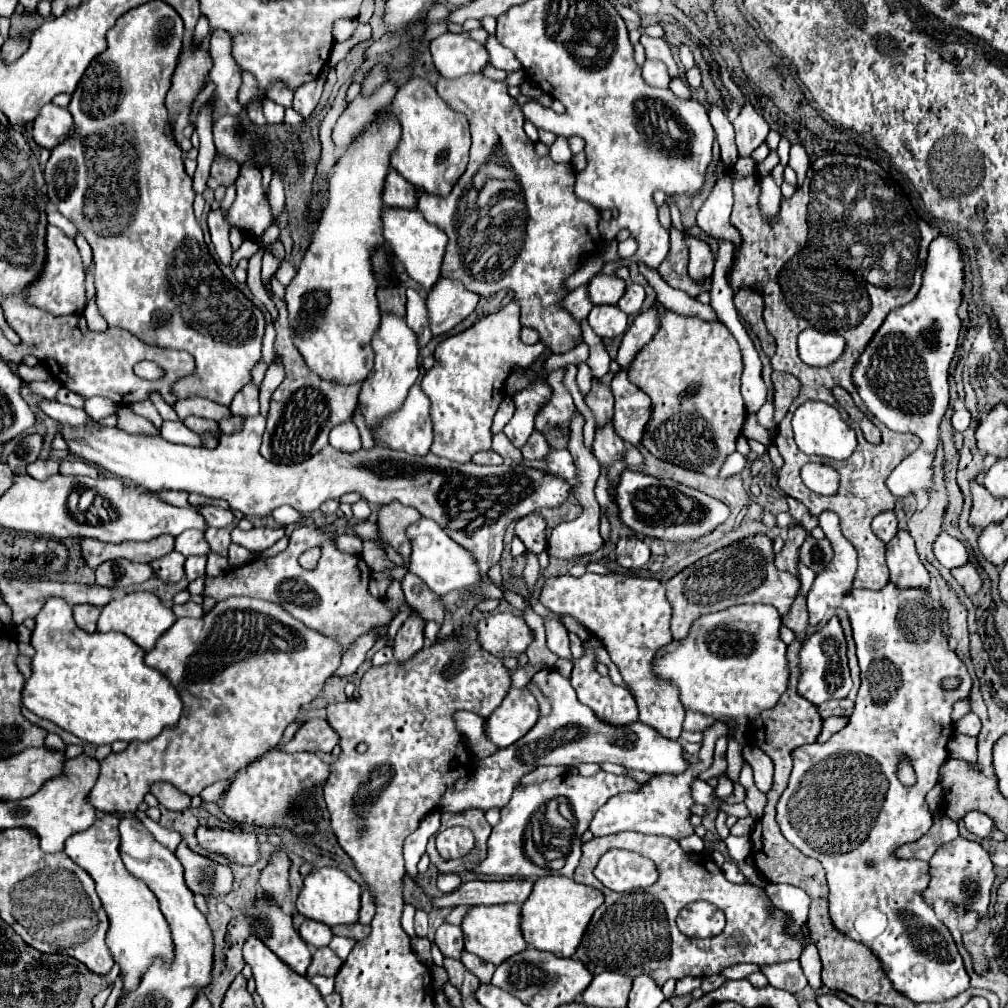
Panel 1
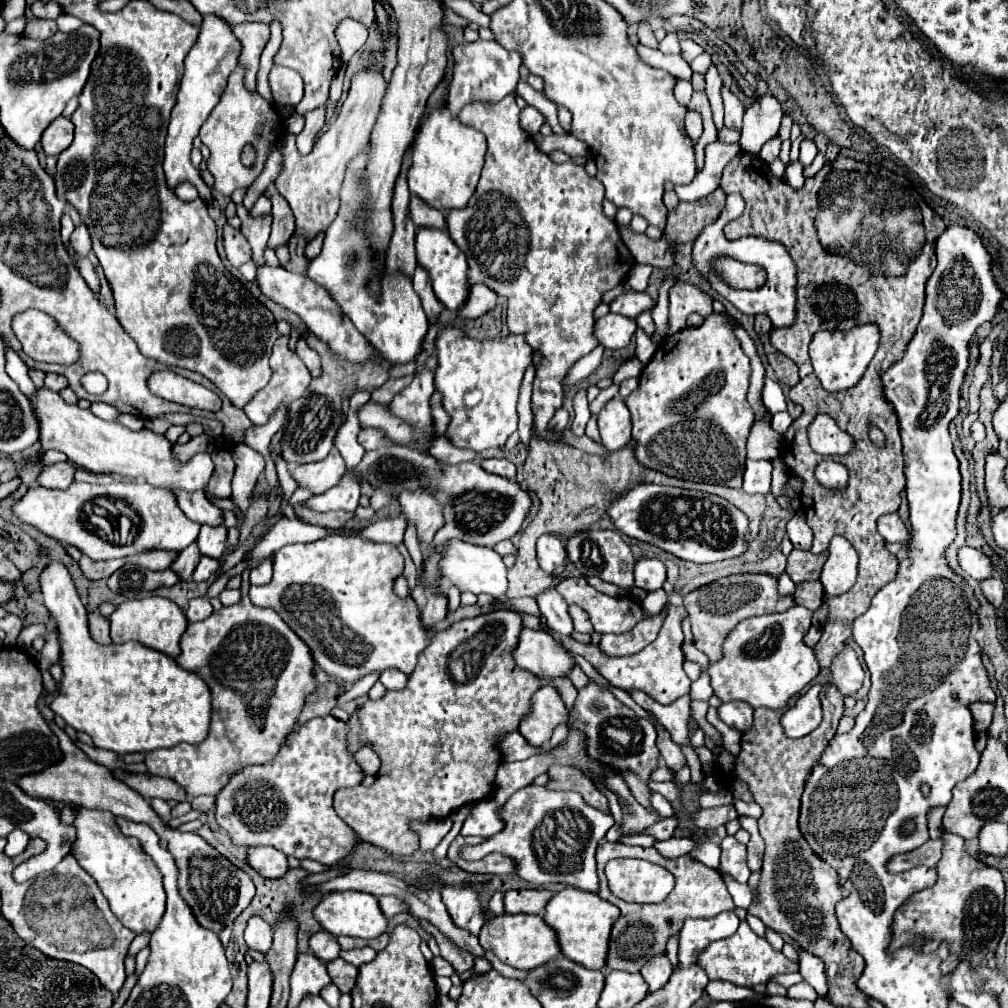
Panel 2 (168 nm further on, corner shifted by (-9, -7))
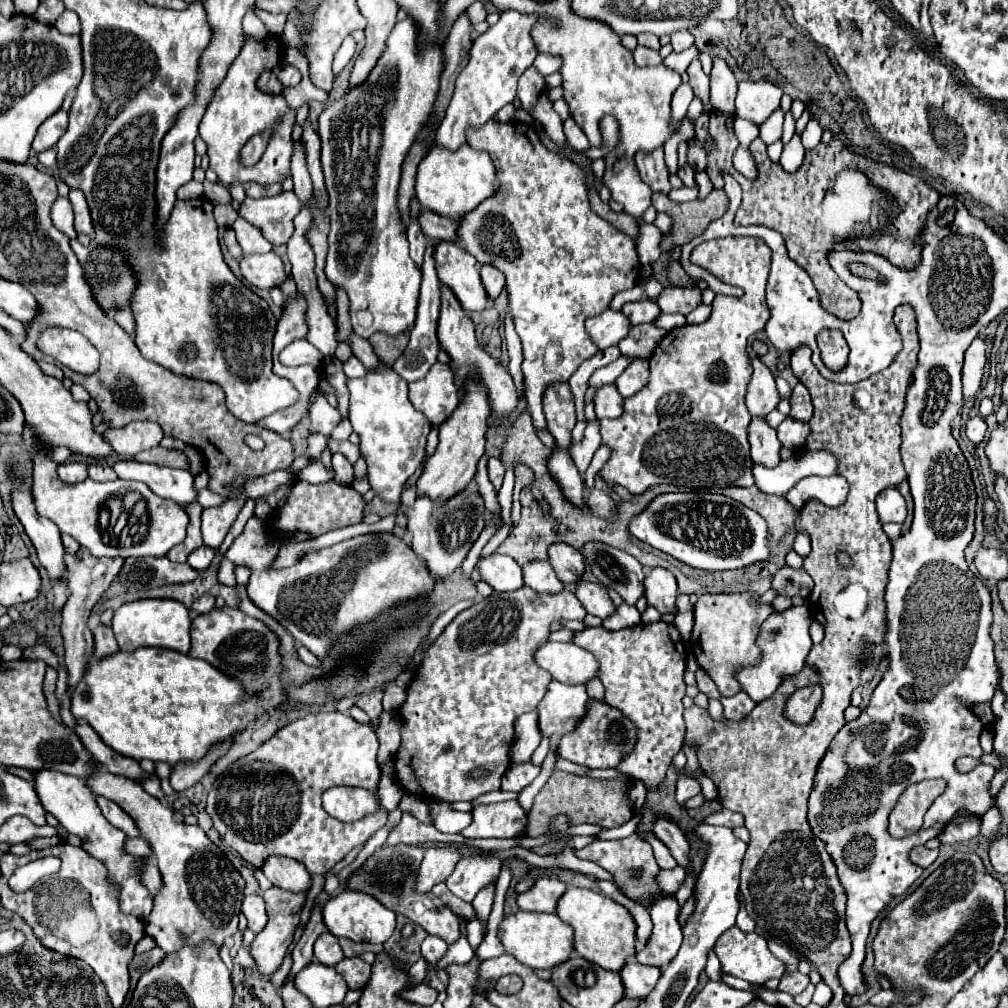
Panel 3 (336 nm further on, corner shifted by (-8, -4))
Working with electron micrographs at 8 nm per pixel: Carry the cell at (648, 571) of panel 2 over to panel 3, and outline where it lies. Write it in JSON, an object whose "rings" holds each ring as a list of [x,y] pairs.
{"rings":[[[651,568],[645,572],[645,598],[659,612],[675,612],[677,582],[665,568]]]}

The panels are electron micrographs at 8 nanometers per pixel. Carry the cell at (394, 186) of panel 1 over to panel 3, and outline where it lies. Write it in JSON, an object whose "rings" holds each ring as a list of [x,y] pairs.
{"rings":[[[421,210],[421,230],[425,230],[427,238],[437,240],[457,240],[457,224],[451,218],[441,218],[439,214],[433,214],[431,210]]]}

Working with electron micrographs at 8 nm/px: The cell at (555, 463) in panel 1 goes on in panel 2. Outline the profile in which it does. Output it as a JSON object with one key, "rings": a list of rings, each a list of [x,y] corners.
{"rings":[[[636,485],[608,509],[616,529],[638,541],[656,545],[678,559],[716,563],[748,551],[748,517],[718,495],[664,485]]]}

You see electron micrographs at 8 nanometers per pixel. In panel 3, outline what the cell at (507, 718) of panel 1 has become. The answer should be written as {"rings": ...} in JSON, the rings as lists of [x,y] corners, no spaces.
{"rings":[[[551,680],[543,700],[537,706],[539,730],[543,738],[563,736],[571,732],[577,720],[585,714],[585,704],[589,696],[585,686],[565,686],[557,680]]]}

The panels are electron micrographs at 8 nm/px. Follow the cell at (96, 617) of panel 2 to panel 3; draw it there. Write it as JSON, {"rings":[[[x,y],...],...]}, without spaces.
{"rings":[[[99,624],[95,630],[93,630],[93,638],[95,638],[95,658],[103,658],[107,654],[113,654],[117,652],[117,640],[111,632],[109,626],[105,624]]]}

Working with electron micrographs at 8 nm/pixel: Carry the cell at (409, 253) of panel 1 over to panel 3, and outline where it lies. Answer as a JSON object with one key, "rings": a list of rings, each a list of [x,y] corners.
{"rings":[[[437,242],[437,250],[433,252],[433,258],[435,258],[435,270],[437,270],[437,276],[439,276],[439,282],[453,290],[455,298],[461,302],[461,308],[465,312],[485,310],[489,306],[487,292],[485,292],[481,278],[479,278],[477,260],[463,246],[457,246],[455,242],[453,244],[451,242]]]}

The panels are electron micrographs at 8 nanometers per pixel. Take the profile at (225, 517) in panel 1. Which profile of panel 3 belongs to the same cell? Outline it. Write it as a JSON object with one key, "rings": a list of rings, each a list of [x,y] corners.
{"rings":[[[117,462],[113,470],[117,472],[119,478],[145,482],[157,496],[169,498],[177,502],[181,508],[189,506],[189,502],[197,502],[193,474],[189,474],[187,470],[141,464],[141,462]]]}

